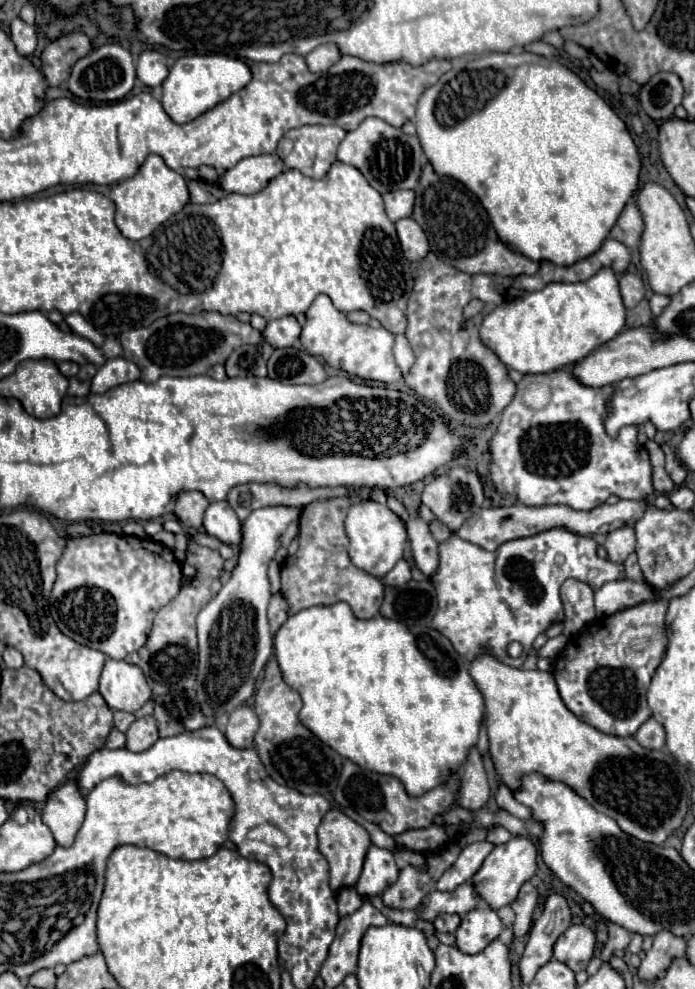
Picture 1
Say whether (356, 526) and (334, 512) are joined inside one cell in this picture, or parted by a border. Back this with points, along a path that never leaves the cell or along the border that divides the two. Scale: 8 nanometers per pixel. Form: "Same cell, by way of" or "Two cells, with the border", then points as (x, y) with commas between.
Two cells, with the border (354, 500), (344, 523), (350, 540), (349, 558), (357, 568), (364, 570), (367, 574), (371, 574), (371, 576), (382, 579)

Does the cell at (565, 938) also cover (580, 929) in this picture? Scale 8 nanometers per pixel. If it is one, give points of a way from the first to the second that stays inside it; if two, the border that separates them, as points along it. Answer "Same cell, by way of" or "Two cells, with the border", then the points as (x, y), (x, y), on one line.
Same cell, by way of (572, 934)

